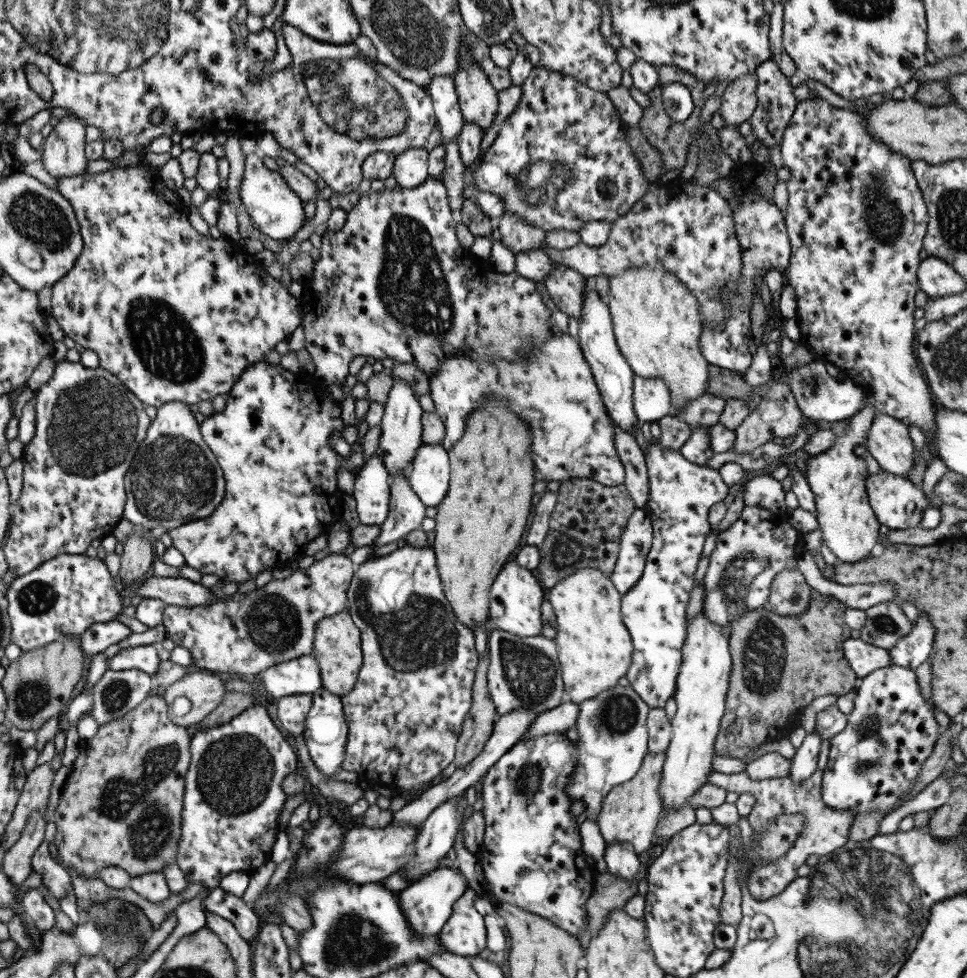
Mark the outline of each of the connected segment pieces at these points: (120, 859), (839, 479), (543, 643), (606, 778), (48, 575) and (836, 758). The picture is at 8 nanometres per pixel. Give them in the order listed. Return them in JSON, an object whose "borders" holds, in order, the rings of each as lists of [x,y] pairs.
{"borders":[[[[162,695],[148,696],[142,701],[142,703],[135,706],[128,713],[124,713],[122,717],[118,719],[112,719],[104,725],[100,725],[96,734],[86,740],[86,742],[79,743],[79,753],[74,764],[70,766],[69,778],[64,786],[63,794],[60,797],[57,809],[52,815],[52,820],[56,824],[56,835],[54,836],[54,844],[58,855],[62,860],[64,866],[74,868],[78,872],[82,872],[84,876],[90,876],[90,878],[98,878],[98,872],[106,866],[116,866],[125,870],[130,876],[140,876],[147,872],[160,872],[166,863],[176,863],[176,857],[178,857],[178,841],[182,838],[182,805],[184,795],[184,777],[188,772],[191,754],[189,751],[191,741],[191,735],[184,727],[178,726],[172,722],[172,719],[168,716],[168,703],[164,700]]],[[[866,401],[864,409],[849,418],[848,428],[834,433],[836,442],[832,448],[807,457],[801,464],[815,496],[816,518],[824,543],[841,563],[854,563],[869,558],[872,549],[881,540],[881,523],[869,503],[866,490],[866,477],[869,474],[866,462],[854,453],[857,445],[866,446],[866,431],[870,430],[872,419],[877,413],[873,401]]],[[[489,629],[488,633],[486,687],[498,717],[516,708],[535,708],[536,714],[544,714],[564,702],[562,669],[554,639],[518,636],[500,629]]],[[[619,684],[580,704],[580,714],[574,724],[579,734],[579,740],[575,743],[578,764],[570,774],[570,784],[565,792],[572,800],[584,801],[586,820],[598,820],[602,801],[613,786],[632,779],[644,762],[649,753],[648,712],[650,707],[631,686]]],[[[59,555],[33,571],[17,577],[8,588],[7,612],[11,620],[11,642],[24,651],[56,642],[62,635],[80,636],[93,624],[116,620],[127,600],[118,593],[115,578],[100,558]]],[[[895,665],[886,666],[886,668],[878,668],[878,670],[870,672],[868,676],[859,678],[855,690],[852,693],[855,695],[854,709],[852,709],[852,713],[847,714],[848,723],[846,723],[846,728],[830,739],[831,745],[828,762],[821,781],[821,798],[830,808],[852,808],[854,812],[856,812],[856,815],[860,813],[864,814],[864,812],[884,812],[884,814],[887,815],[891,811],[900,808],[903,805],[900,802],[905,798],[905,795],[908,795],[913,790],[914,784],[916,784],[916,776],[920,774],[920,770],[922,770],[922,764],[924,764],[926,758],[930,757],[939,739],[940,724],[938,724],[936,715],[934,715],[935,708],[932,708],[932,706],[926,702],[924,696],[922,696],[916,674],[910,668]]]]}

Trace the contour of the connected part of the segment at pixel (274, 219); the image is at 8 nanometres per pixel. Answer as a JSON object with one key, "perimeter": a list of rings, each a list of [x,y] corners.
{"perimeter":[[[240,138],[245,146],[245,172],[240,185],[240,198],[252,219],[252,225],[274,240],[292,238],[306,224],[305,202],[290,188],[278,171],[268,170],[262,163],[262,154],[255,146],[255,138]]]}

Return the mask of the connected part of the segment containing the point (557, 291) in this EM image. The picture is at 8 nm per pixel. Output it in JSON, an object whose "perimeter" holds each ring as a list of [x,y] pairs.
{"perimeter":[[[554,262],[554,270],[544,280],[549,295],[557,308],[568,317],[583,318],[584,292],[588,278],[564,264]]]}

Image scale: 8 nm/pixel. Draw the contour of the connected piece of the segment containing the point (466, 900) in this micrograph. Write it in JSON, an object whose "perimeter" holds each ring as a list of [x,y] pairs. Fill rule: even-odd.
{"perimeter":[[[472,887],[454,904],[452,916],[439,932],[444,948],[458,956],[477,956],[486,948],[486,926],[482,914],[474,907],[477,898]]]}

